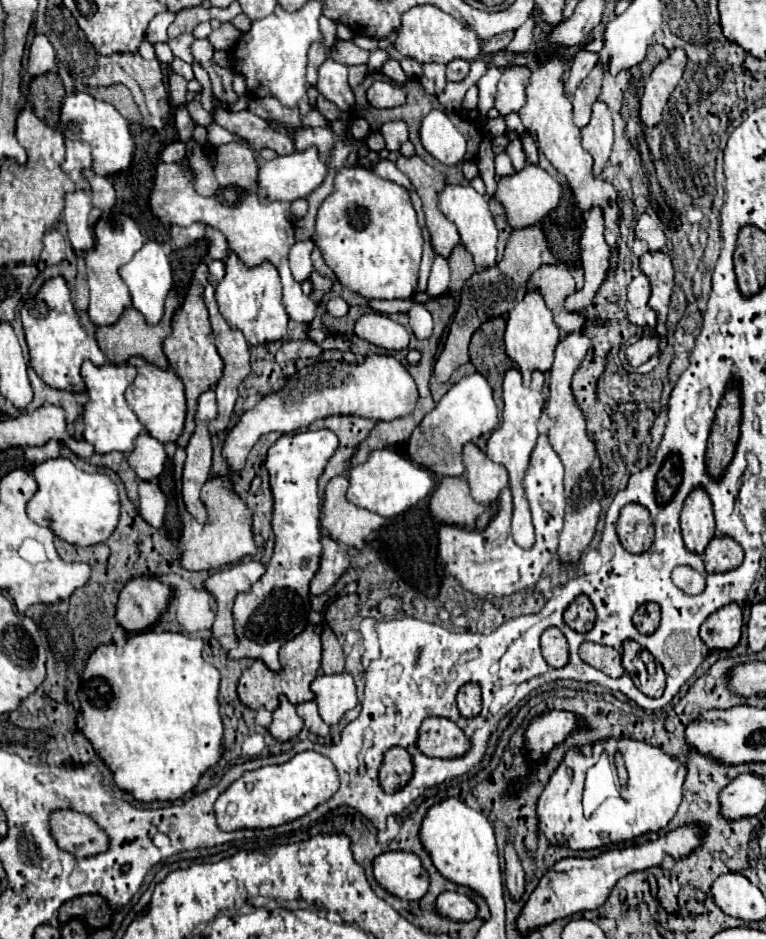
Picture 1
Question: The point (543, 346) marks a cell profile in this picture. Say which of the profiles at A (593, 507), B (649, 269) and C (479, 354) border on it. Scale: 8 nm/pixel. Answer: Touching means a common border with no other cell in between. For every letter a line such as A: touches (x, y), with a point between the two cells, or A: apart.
A: touches (553, 354)
B: apart
C: touches (503, 343)

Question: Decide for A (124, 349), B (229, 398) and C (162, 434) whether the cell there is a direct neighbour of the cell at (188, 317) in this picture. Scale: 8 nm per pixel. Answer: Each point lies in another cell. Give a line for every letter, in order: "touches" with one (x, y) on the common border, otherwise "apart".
A: touches (168, 335)
B: touches (215, 344)
C: touches (185, 401)

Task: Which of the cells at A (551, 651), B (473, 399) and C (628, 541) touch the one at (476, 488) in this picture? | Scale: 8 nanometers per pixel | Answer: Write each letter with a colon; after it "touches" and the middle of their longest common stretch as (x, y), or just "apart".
A: apart
B: touches (462, 458)
C: apart

